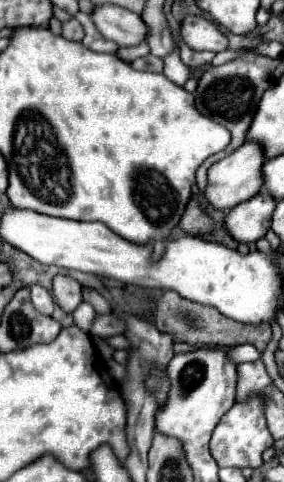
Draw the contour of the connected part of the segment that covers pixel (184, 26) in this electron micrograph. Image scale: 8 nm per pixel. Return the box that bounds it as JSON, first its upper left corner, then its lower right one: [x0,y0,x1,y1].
[180,16,228,52]

